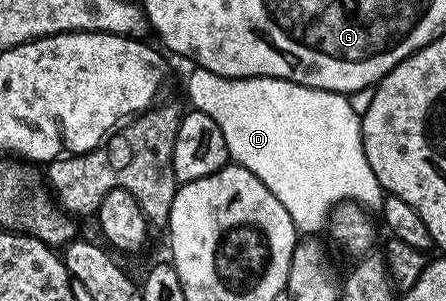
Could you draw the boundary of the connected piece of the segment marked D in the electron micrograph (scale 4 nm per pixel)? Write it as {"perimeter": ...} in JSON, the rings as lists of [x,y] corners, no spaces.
{"perimeter":[[[196,66],[193,72],[188,76],[188,100],[193,109],[198,112],[204,112],[210,118],[214,118],[214,122],[218,122],[218,130],[222,130],[222,138],[226,138],[226,146],[228,147],[229,157],[241,168],[250,170],[259,178],[266,186],[266,190],[270,190],[270,194],[274,194],[274,198],[278,198],[278,202],[282,202],[282,206],[286,206],[286,214],[290,214],[290,218],[294,222],[294,226],[304,234],[316,234],[323,229],[328,223],[328,216],[333,208],[338,204],[344,203],[345,200],[353,200],[355,204],[361,204],[369,210],[380,210],[384,207],[384,197],[386,195],[384,188],[378,182],[378,178],[374,174],[374,170],[370,170],[370,162],[364,153],[364,135],[360,129],[360,118],[358,114],[354,114],[354,110],[350,110],[350,102],[347,95],[338,92],[323,92],[317,88],[307,88],[301,84],[295,84],[289,80],[276,80],[272,76],[219,76],[210,70]]]}

